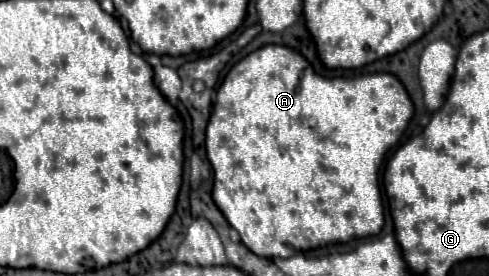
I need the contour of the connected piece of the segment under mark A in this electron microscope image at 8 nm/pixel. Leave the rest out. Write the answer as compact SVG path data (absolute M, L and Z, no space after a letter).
M263 46L249 56L245 56L241 62L237 62L225 80L221 82L215 98L215 106L205 130L205 150L207 160L213 168L213 202L223 212L227 222L239 232L241 242L257 256L263 258L289 258L291 254L311 250L329 242L347 242L351 238L367 238L375 236L383 228L383 200L379 190L379 166L383 162L385 152L397 144L403 130L407 128L409 120L413 116L413 104L401 86L401 82L391 74L373 74L373 76L361 76L361 78L325 78L313 72L313 68L307 64L307 60L293 52L287 46Z

